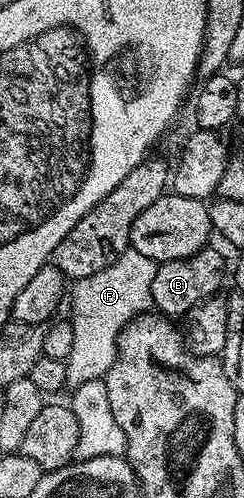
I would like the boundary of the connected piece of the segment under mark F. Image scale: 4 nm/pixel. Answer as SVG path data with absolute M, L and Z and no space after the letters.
M128 248L117 257L115 264L109 265L95 276L84 277L77 281L71 289L71 323L74 336L74 345L68 359L65 361L67 371L66 386L74 389L87 381L103 379L107 370L113 366L117 358L117 337L134 317L140 316L152 306L151 283L154 282L158 264L145 255Z

